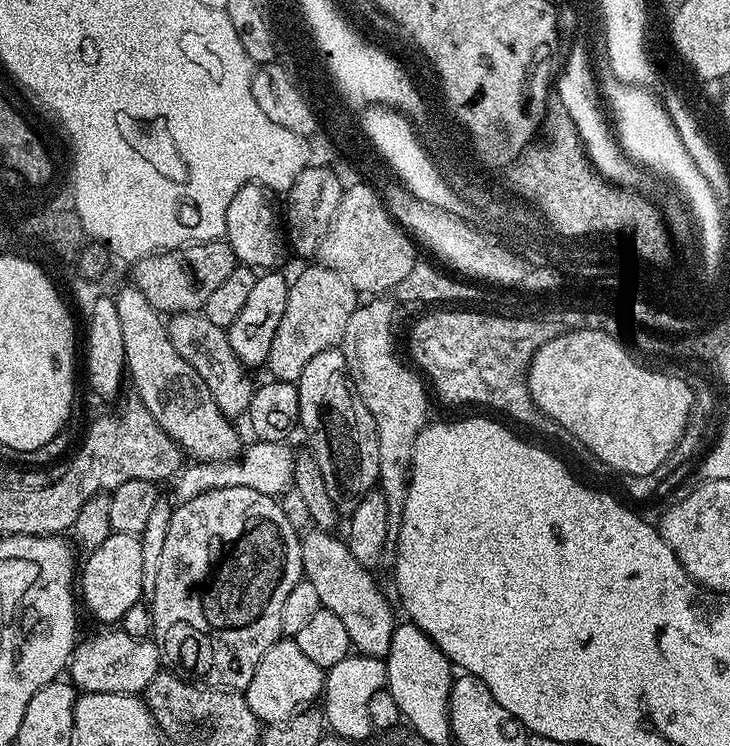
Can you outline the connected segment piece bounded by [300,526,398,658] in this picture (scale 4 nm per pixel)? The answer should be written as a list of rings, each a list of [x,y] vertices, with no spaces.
[[[315,526],[309,527],[309,532],[306,531],[301,535],[300,537],[300,549],[302,550],[302,566],[304,567],[304,574],[303,579],[309,580],[311,584],[314,585],[314,591],[318,593],[318,598],[320,599],[320,606],[322,608],[325,608],[326,610],[330,610],[330,614],[335,614],[335,616],[338,617],[345,625],[346,625],[346,634],[350,634],[350,642],[352,643],[353,649],[357,653],[360,653],[364,656],[377,656],[377,657],[387,657],[388,651],[390,650],[390,644],[392,642],[392,639],[394,638],[394,630],[396,629],[397,623],[398,623],[398,617],[395,616],[394,613],[392,613],[392,604],[390,601],[387,600],[386,597],[383,596],[382,593],[380,593],[379,588],[376,586],[372,576],[367,567],[365,565],[360,564],[358,562],[358,558],[354,558],[354,554],[350,554],[350,550],[348,549],[347,543],[343,539],[340,540],[333,534],[331,531],[318,528]]]

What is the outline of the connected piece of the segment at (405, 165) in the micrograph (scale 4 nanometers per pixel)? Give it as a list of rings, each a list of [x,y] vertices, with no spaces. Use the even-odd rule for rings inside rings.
[[[368,106],[363,109],[358,124],[362,132],[368,135],[372,148],[380,159],[394,173],[395,179],[400,181],[409,191],[413,192],[422,202],[428,202],[446,210],[452,216],[460,216],[462,205],[454,190],[443,181],[442,174],[436,168],[436,162],[428,156],[422,145],[416,145],[413,140],[413,125],[408,117],[388,107]],[[362,117],[362,118],[360,118]],[[364,127],[364,130],[363,130]]]

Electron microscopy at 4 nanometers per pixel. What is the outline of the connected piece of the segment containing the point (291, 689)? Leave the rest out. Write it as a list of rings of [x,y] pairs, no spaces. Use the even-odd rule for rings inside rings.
[[[281,638],[262,654],[262,662],[258,662],[258,670],[254,670],[254,678],[250,678],[243,698],[261,725],[283,724],[305,706],[315,705],[323,697],[325,673],[325,669],[314,666],[314,662],[298,650],[295,639]]]

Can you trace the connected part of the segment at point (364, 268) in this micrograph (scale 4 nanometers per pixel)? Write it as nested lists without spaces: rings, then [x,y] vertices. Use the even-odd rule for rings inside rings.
[[[365,182],[357,183],[352,185],[349,183],[345,187],[336,216],[330,222],[326,234],[320,239],[320,245],[316,247],[316,256],[319,263],[326,268],[333,268],[357,293],[388,294],[406,278],[411,268],[415,266],[418,261],[418,255],[416,255],[418,248],[412,236],[392,220],[384,208],[380,192]]]

